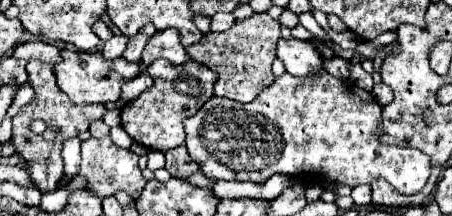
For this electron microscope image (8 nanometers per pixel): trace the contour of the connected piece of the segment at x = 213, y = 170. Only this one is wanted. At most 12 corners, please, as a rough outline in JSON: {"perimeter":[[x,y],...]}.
{"perimeter":[[284,74],[184,120],[216,180],[424,188],[420,150],[378,142],[350,80]]}

